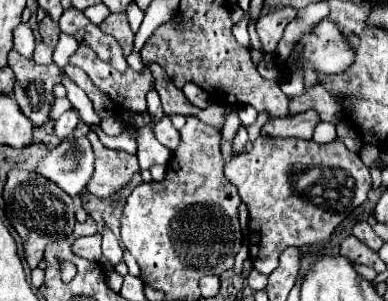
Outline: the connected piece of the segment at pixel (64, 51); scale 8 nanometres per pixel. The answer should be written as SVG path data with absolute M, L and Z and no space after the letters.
M61 33L59 43L55 47L55 55L53 55L55 63L59 67L65 67L69 63L69 57L77 51L77 47L79 47L79 43L75 43L75 39L71 39L67 33Z

